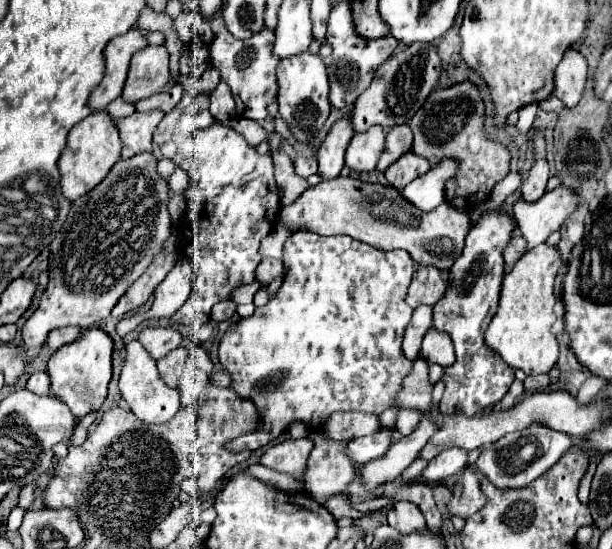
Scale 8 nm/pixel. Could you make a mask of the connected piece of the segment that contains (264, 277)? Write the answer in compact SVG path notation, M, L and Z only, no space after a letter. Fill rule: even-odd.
M269 257L261 259L261 263L257 265L257 271L255 271L255 279L261 285L269 285L279 275L283 275L283 261L269 259Z

